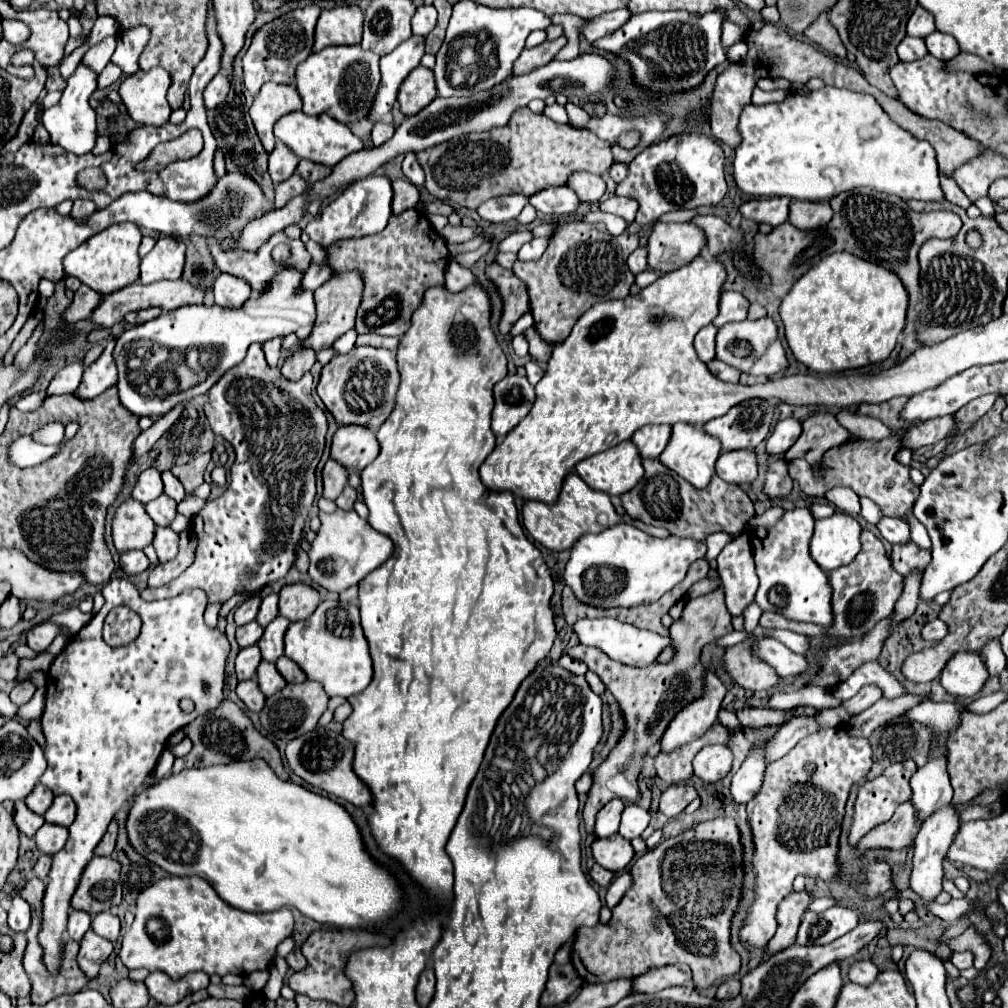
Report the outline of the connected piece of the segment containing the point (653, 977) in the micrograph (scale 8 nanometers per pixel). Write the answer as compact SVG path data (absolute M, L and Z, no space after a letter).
M665 966L637 976L633 982L633 992L657 992L671 986L691 984L691 980L693 980L691 972L683 972L677 966Z

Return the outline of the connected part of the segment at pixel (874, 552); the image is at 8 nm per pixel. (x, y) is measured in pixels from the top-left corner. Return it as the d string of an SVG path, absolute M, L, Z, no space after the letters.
M869 530L861 532L861 552L859 556L847 566L835 568L833 572L827 572L829 584L833 590L831 606L833 606L833 622L829 628L817 626L817 624L807 624L807 622L795 622L795 620L785 620L785 616L777 612L763 612L759 626L769 628L769 630L791 630L809 638L821 636L829 640L853 640L861 638L867 634L879 620L887 618L893 612L893 604L897 602L897 596L901 596L901 580L903 576L893 570L891 560L885 554L883 542Z

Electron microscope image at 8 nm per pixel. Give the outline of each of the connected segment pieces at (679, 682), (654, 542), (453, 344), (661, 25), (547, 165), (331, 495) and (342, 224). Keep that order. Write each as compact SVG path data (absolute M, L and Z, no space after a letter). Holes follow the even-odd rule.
M717 588L711 594L699 596L695 600L689 600L683 608L683 614L679 620L671 624L671 640L673 640L673 658L665 664L655 662L645 668L631 668L625 664L613 662L609 656L605 656L597 648L585 648L585 646L573 646L567 654L573 658L579 658L587 664L591 672L595 672L607 690L617 698L619 708L623 712L625 720L625 732L615 744L615 748L609 752L609 756L601 762L601 766L593 772L593 786L587 794L587 802L583 806L583 822L587 832L593 832L595 814L603 808L605 802L613 798L621 798L627 802L637 802L639 798L639 786L637 778L643 770L643 762L647 758L647 750L653 748L657 742L661 742L665 728L685 708L685 704L697 700L703 694L705 688L705 668L701 664L701 648L725 634L733 632L731 626L731 614L723 600L723 590Z
M617 524L609 530L603 530L599 534L587 534L577 540L577 544L571 550L571 558L565 566L565 584L573 590L575 598L583 604L589 604L593 608L633 608L641 604L649 604L659 600L665 592L669 592L675 584L679 584L685 578L687 568L703 558L707 552L707 546L693 538L655 538L631 524Z
M475 282L469 288L465 288L459 294L451 294L447 288L429 288L425 292L423 304L413 312L411 328L405 332L405 336L399 342L397 350L397 364L401 372L401 384L397 392L397 404L391 412L389 420L379 428L377 440L381 444L379 456L361 472L361 486L363 486L363 500L369 508L369 524L381 532L387 534L393 544L395 552L393 556L379 566L375 572L365 576L359 584L359 608L361 608L361 626L367 636L371 658L373 658L373 670L375 676L371 684L349 698L349 704L353 706L353 714L343 722L343 736L355 744L355 760L353 770L357 776L371 788L373 792L373 808L375 812L369 816L371 832L381 846L381 850L393 858L397 858L405 870L431 894L435 894L441 900L449 900L449 894L453 890L453 864L449 854L445 852L445 844L449 840L449 834L457 822L457 816L463 810L463 802L469 790L469 784L473 782L479 764L483 760L483 752L489 744L489 738L493 734L493 728L501 716L501 712L511 704L521 680L533 668L537 668L539 662L543 662L553 646L555 640L555 624L553 624L553 612L549 606L551 594L553 594L553 580L551 572L541 556L541 552L533 546L533 542L527 540L521 524L519 514L513 502L511 492L491 492L483 486L479 478L479 466L487 458L487 454L495 448L495 434L491 432L491 410L493 410L493 384L507 376L507 358L489 326L489 298L481 290L481 286ZM469 342L469 350L461 350L457 344ZM535 582L535 590L531 594L525 592L525 584Z
M685 10L641 12L617 32L597 40L595 46L629 60L637 82L645 84L653 92L677 92L693 88L711 68L725 60L725 52L721 48L721 16L713 12L699 16Z
M519 108L507 126L493 128L481 134L465 134L461 138L437 144L435 148L417 154L421 168L425 170L425 188L439 200L449 200L459 206L477 210L489 198L505 194L533 196L549 186L563 186L575 170L587 170L601 176L611 164L611 144L589 132L587 128L575 128L571 124L557 124L543 114L533 114L529 108Z
M327 460L323 466L323 498L335 500L345 486L347 486L347 470L339 462Z
M373 174L369 178L359 180L357 184L351 184L349 188L345 188L333 202L329 202L321 210L319 218L311 220L305 226L305 232L309 234L311 240L323 244L323 248L327 248L329 244L333 244L335 240L341 240L341 238L377 234L387 226L387 220L391 218L391 200L393 200L391 178L387 174Z

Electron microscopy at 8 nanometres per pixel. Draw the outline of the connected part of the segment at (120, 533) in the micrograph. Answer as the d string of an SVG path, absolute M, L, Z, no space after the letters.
M133 498L125 500L113 518L113 544L119 552L143 550L153 542L155 524L149 520L145 506Z

